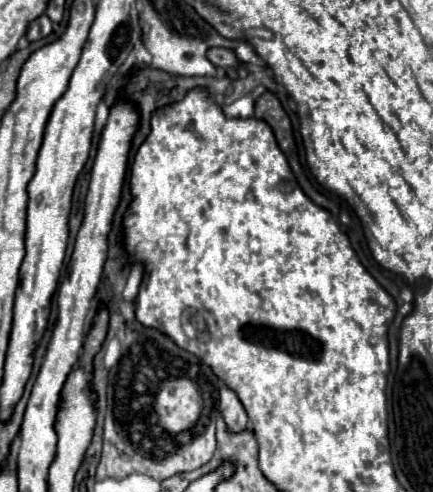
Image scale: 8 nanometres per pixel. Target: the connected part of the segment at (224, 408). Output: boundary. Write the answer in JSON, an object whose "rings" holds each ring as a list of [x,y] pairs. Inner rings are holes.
{"rings":[[[226,385],[220,387],[220,413],[222,413],[230,433],[240,433],[246,429],[248,415],[244,411],[238,395],[232,389],[228,389]]]}

